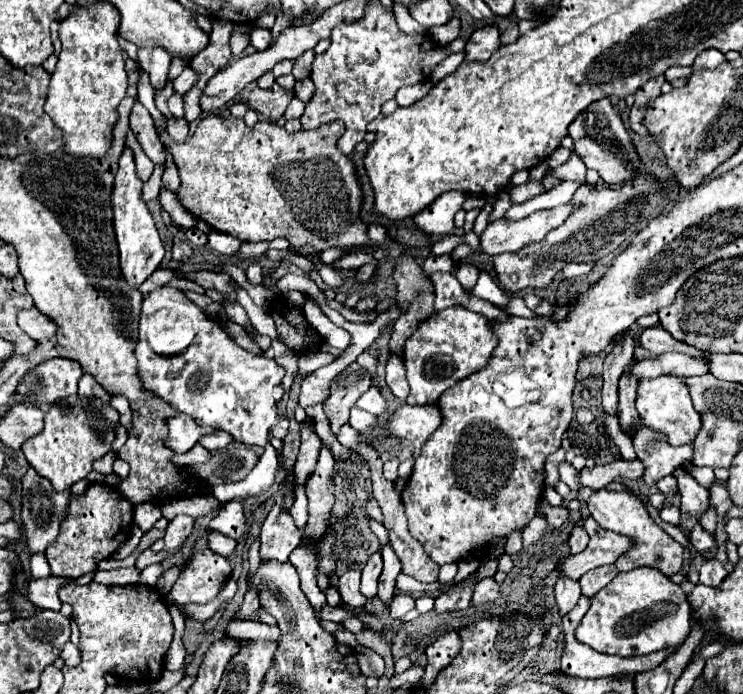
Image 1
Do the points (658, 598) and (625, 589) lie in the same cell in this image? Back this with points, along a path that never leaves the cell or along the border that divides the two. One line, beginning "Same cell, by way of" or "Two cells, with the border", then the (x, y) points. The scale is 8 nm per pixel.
Same cell, by way of (642, 591)

